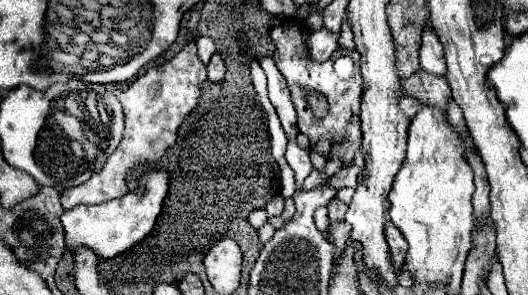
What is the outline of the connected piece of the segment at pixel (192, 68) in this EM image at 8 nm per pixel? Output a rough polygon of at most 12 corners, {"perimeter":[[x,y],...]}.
{"perimeter":[[189,42],[127,90],[125,130],[103,170],[61,206],[129,192],[127,176],[165,156],[197,108],[207,68]]}

